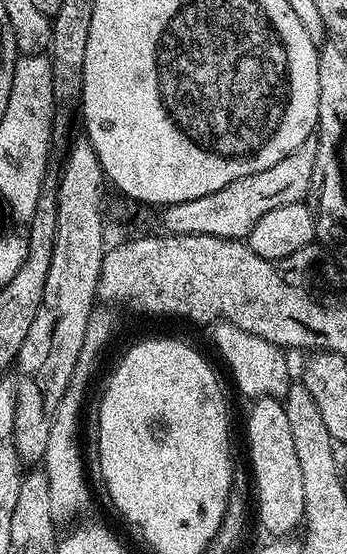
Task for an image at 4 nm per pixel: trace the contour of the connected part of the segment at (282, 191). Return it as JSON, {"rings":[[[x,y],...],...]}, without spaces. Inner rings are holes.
{"rings":[[[306,138],[293,152],[289,152],[283,160],[277,160],[277,164],[261,171],[255,171],[247,176],[241,176],[233,180],[233,184],[225,184],[225,188],[217,188],[217,192],[209,192],[209,196],[197,196],[197,200],[183,200],[168,206],[162,211],[162,229],[169,234],[208,234],[209,236],[221,236],[236,240],[246,239],[250,234],[253,224],[269,212],[269,208],[275,208],[281,204],[304,201],[310,195],[311,181],[313,180],[313,164],[317,160],[317,144],[315,138]]]}

